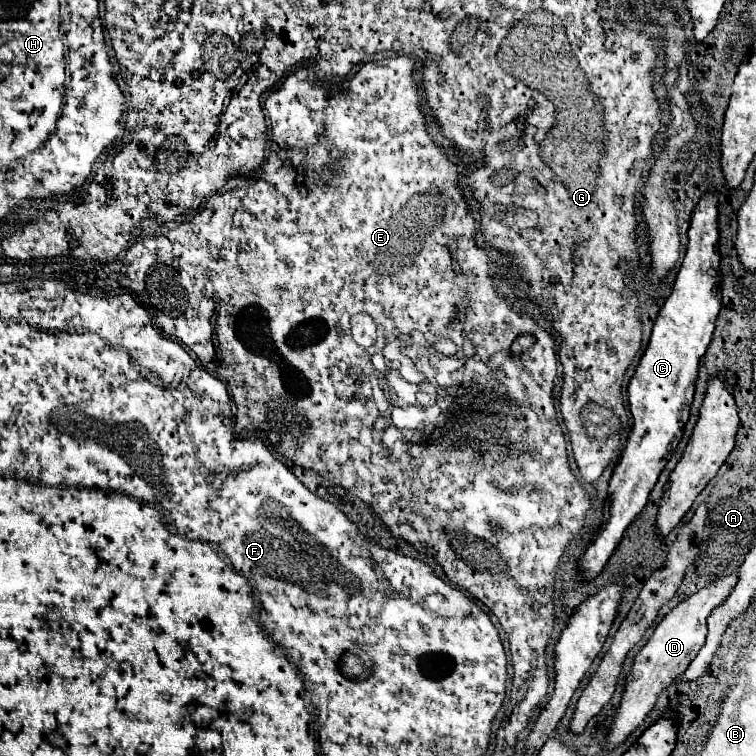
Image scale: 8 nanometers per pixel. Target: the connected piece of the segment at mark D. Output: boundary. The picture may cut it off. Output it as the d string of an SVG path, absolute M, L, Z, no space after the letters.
M733 571L731 575L721 577L719 581L703 587L701 591L693 593L691 597L687 597L685 601L681 601L675 609L671 609L661 623L655 627L653 635L649 637L649 641L645 643L645 647L637 653L635 663L631 667L631 673L627 675L627 685L625 685L625 693L623 693L623 701L615 713L613 725L611 725L611 733L607 737L607 749L617 747L619 743L625 741L625 737L643 723L645 715L653 709L657 695L669 687L673 683L673 679L677 675L681 675L687 665L695 659L695 655L699 653L699 649L705 643L705 635L707 635L707 617L713 611L713 607L717 607L721 603L721 599L725 599L733 585L737 583L739 571Z

